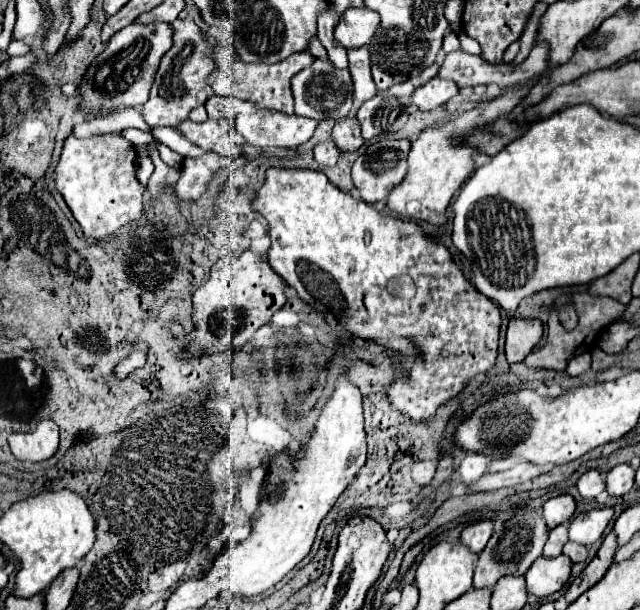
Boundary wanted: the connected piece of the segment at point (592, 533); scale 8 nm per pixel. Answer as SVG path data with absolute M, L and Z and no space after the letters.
M598 507L598 509L578 513L570 521L570 541L582 545L596 543L604 535L604 529L610 523L612 515L614 515L614 507Z

